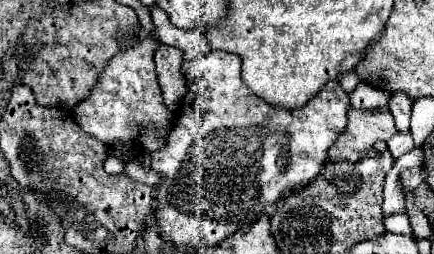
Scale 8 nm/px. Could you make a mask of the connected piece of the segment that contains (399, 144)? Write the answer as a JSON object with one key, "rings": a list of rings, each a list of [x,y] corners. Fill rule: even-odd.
{"rings":[[[405,132],[405,134],[395,134],[393,138],[387,140],[387,148],[391,152],[391,156],[397,160],[399,156],[403,156],[405,152],[413,150],[413,138],[411,138],[411,132]]]}

